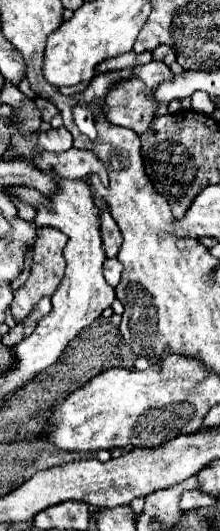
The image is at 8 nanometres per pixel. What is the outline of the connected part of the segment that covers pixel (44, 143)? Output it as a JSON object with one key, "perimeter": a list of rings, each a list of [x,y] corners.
{"perimeter":[[[62,126],[62,128],[50,128],[48,132],[42,132],[38,136],[37,149],[51,152],[64,152],[72,146],[72,134]]]}

